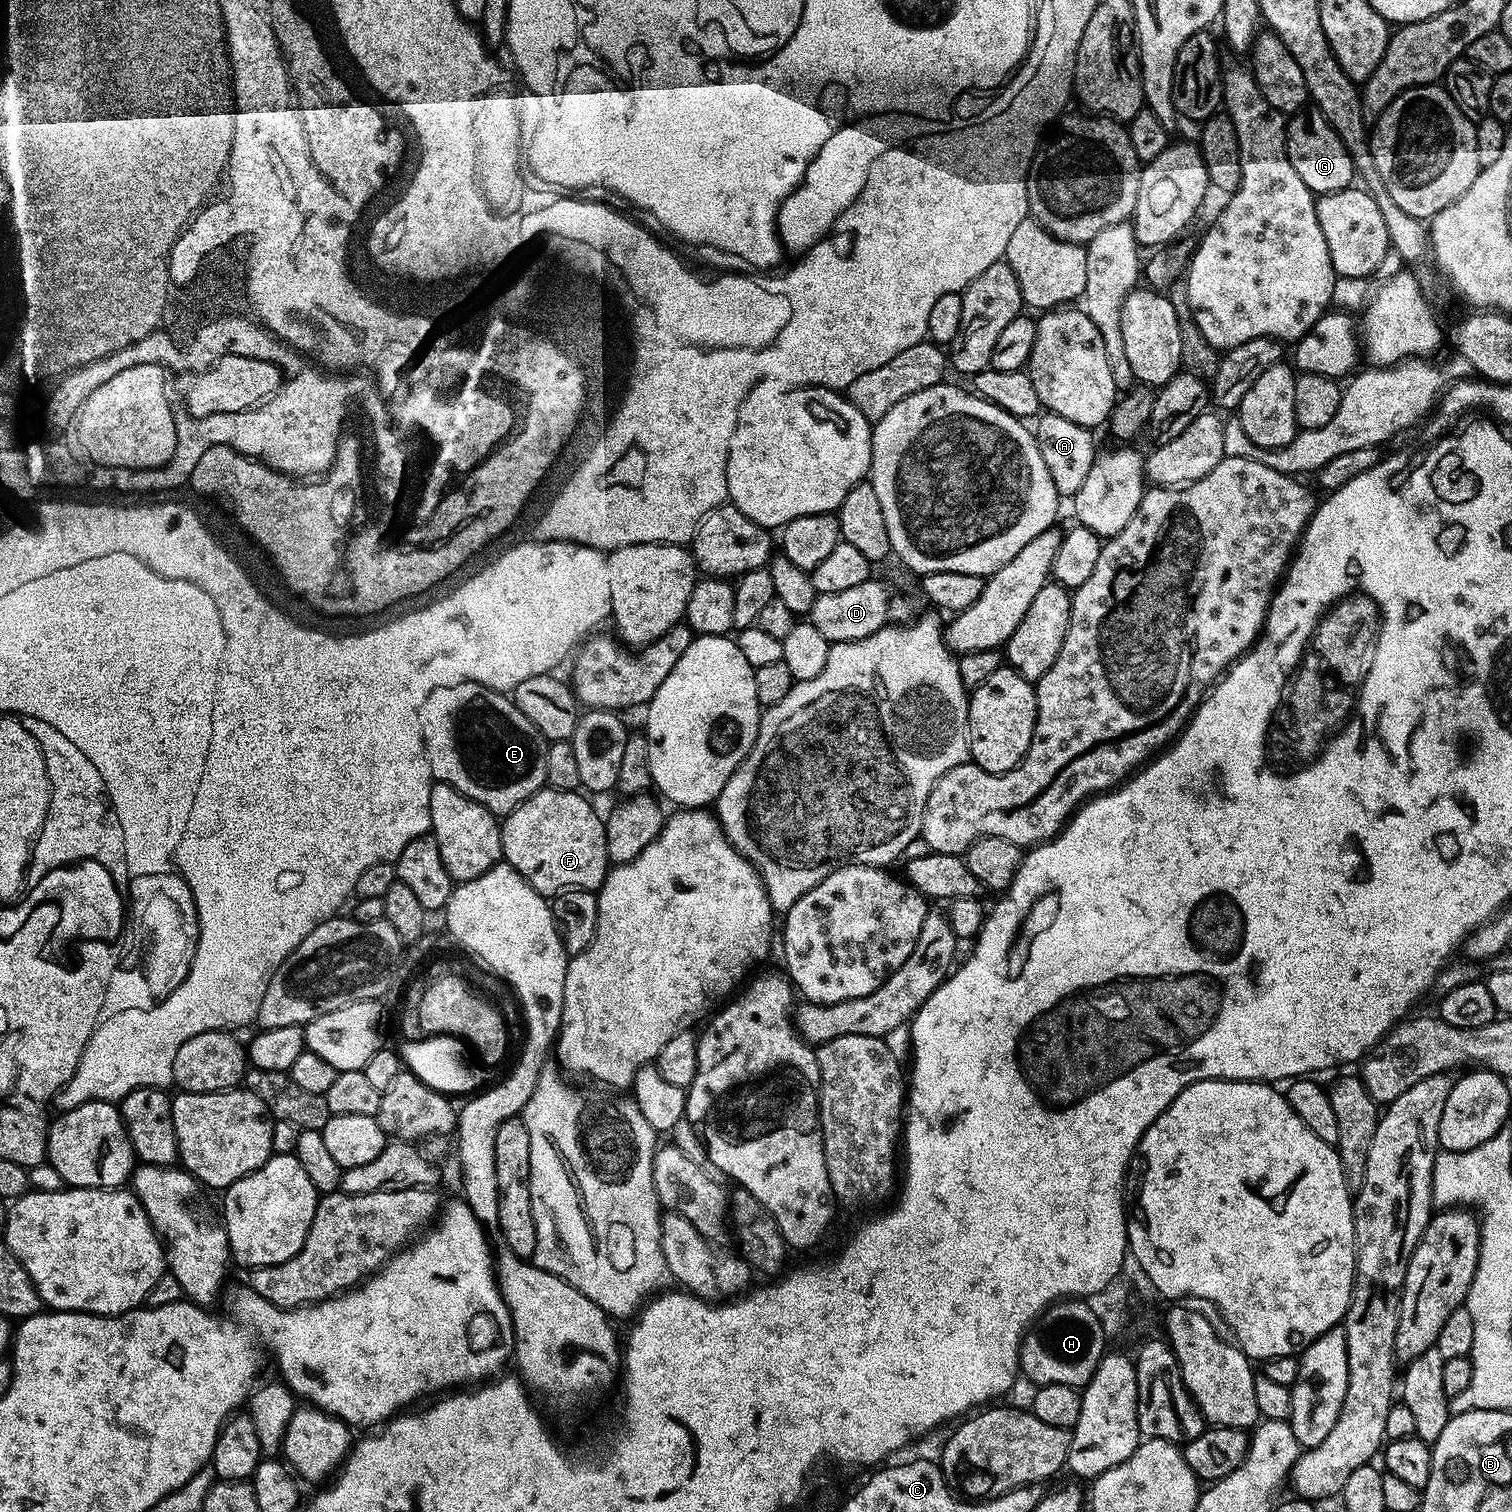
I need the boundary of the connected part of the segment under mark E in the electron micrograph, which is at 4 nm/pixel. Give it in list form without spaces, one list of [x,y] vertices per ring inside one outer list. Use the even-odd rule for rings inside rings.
[[[468,680],[462,685],[450,685],[445,688],[434,689],[420,708],[420,733],[424,735],[424,749],[426,750],[426,758],[430,762],[433,781],[450,785],[454,790],[458,790],[464,796],[469,796],[474,802],[478,802],[483,808],[490,809],[493,814],[513,812],[526,798],[530,798],[539,788],[545,787],[546,750],[549,741],[544,738],[538,726],[518,708],[512,698],[505,695],[503,691],[488,687],[487,684],[476,684],[472,680]]]

